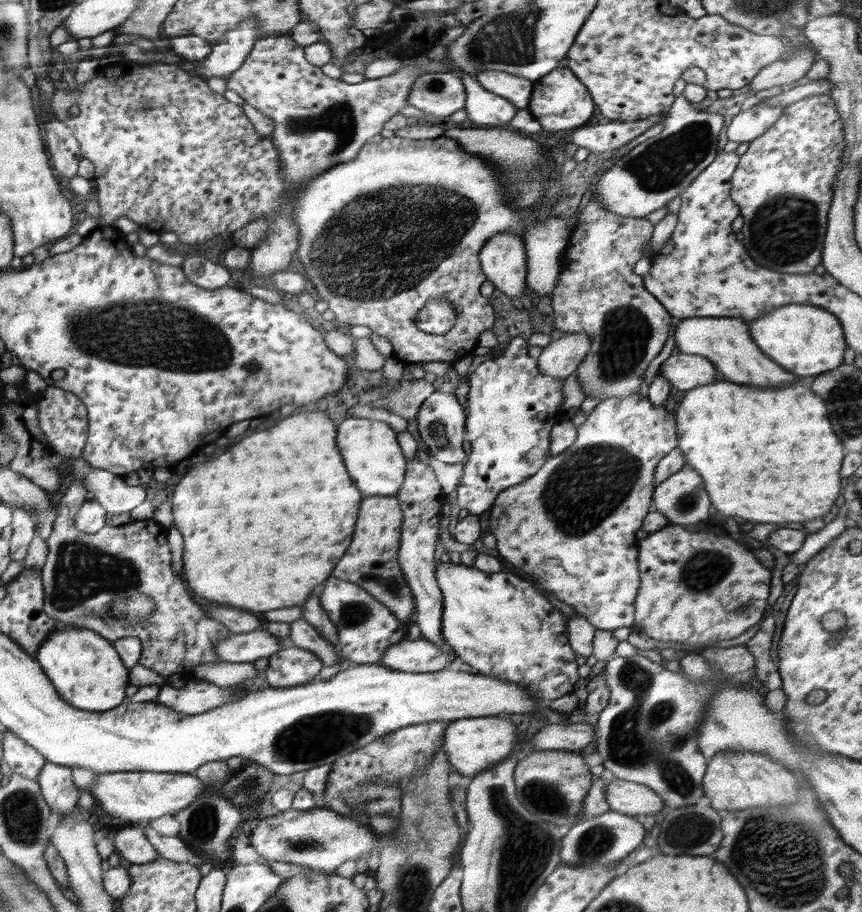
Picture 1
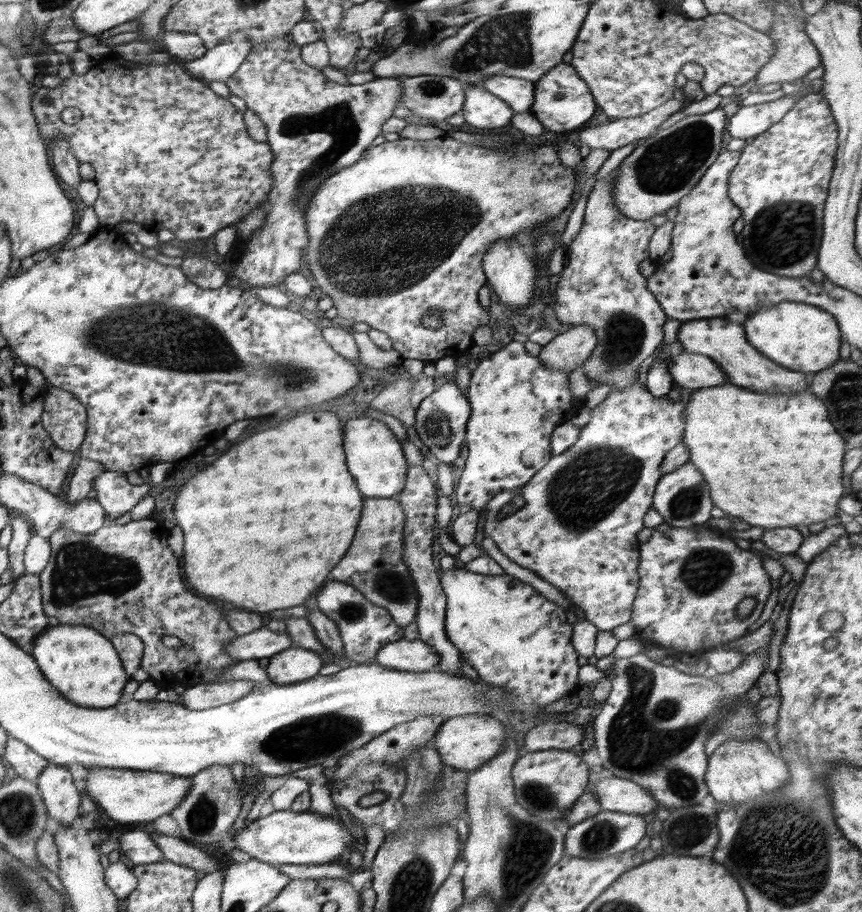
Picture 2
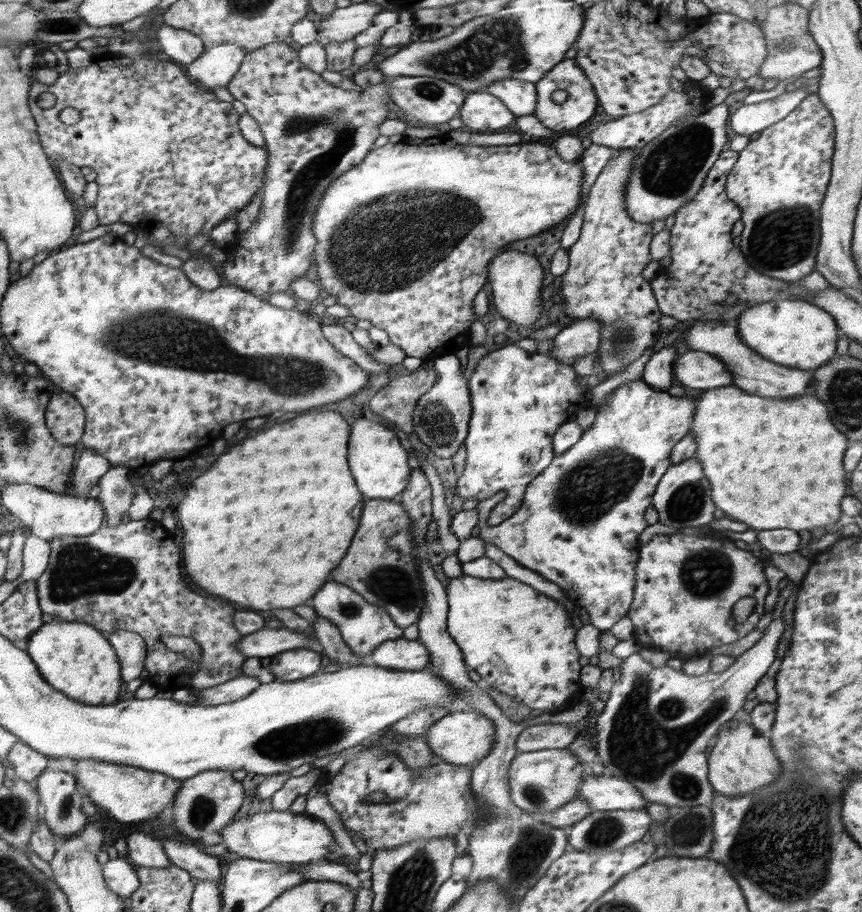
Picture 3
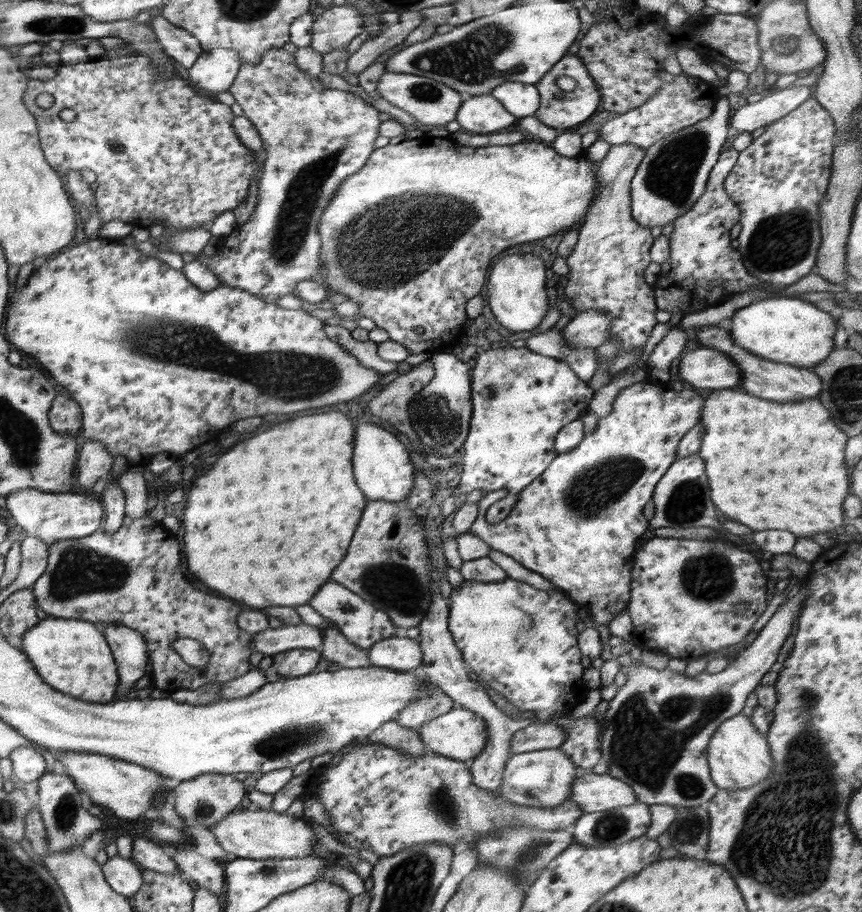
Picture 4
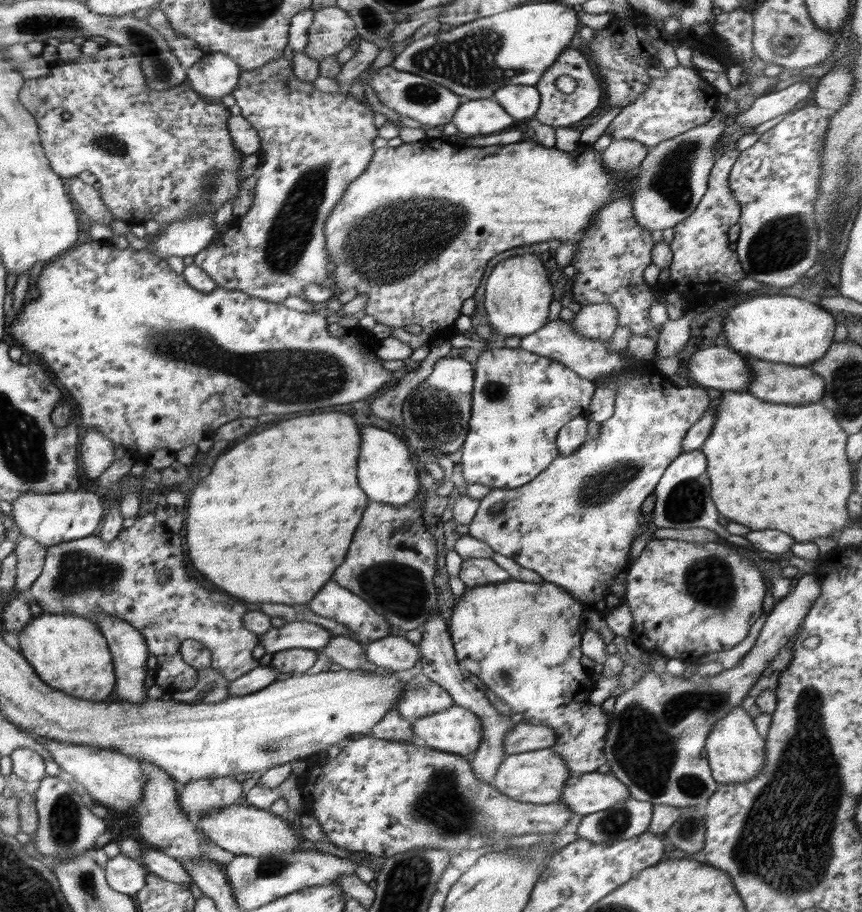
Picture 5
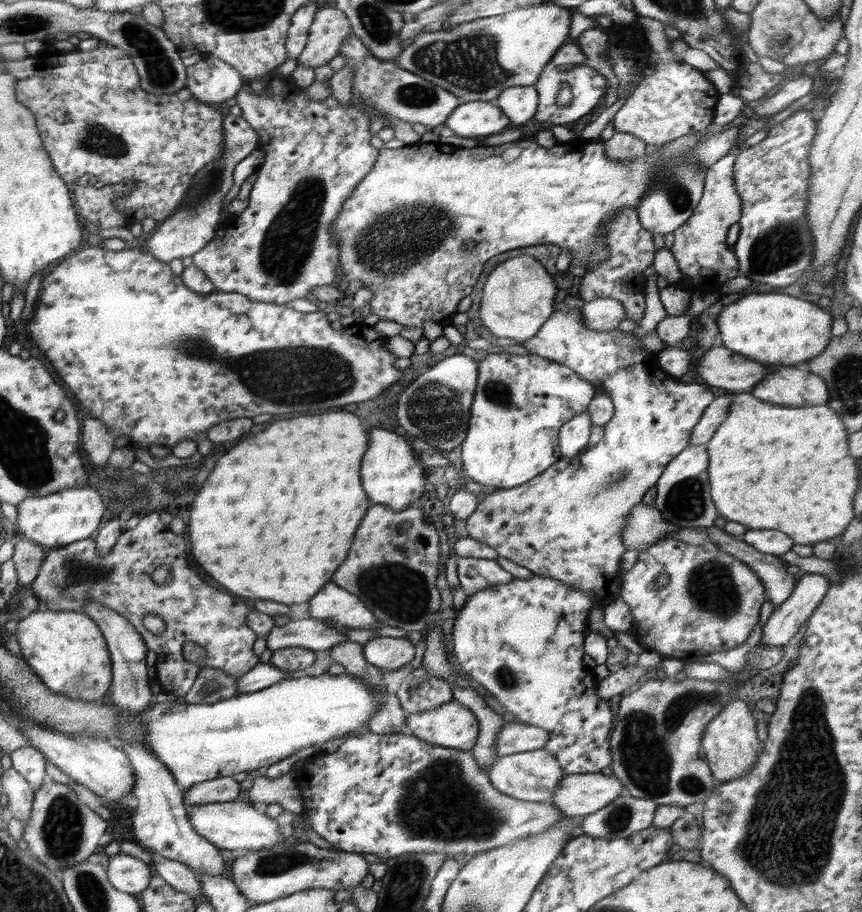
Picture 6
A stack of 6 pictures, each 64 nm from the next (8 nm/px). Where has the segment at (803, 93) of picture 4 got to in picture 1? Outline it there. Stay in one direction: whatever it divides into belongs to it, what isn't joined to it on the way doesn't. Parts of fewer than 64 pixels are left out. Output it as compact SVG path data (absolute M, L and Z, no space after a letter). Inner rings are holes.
M762 104L740 111L728 126L728 139L739 144L750 143L764 134L782 116L782 112L784 112L784 107L780 105Z

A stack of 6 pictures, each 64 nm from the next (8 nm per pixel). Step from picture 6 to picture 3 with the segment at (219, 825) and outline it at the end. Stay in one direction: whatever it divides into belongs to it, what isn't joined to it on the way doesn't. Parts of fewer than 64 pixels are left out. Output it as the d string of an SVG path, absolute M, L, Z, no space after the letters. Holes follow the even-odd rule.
M277 811L232 817L219 834L230 853L240 857L253 858L257 861L274 861L275 863L310 863L324 861L331 852L336 840L327 825L321 820L311 818L305 813L296 814L292 811Z

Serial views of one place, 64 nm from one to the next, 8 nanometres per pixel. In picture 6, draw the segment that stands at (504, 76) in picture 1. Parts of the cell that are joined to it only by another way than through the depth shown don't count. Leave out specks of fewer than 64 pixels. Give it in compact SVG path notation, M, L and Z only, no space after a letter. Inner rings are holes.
M535 86L512 87L502 90L495 103L510 118L510 123L518 125L533 119L538 106Z

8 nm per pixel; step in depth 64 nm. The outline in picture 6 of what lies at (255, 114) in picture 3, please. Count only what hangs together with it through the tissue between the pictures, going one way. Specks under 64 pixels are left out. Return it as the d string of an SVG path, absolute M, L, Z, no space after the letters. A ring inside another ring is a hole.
M277 67L260 79L245 80L245 84L238 90L238 94L234 96L238 106L240 106L242 110L242 117L244 117L244 120L247 120L248 124L258 133L260 147L263 148L267 154L264 156L264 162L262 162L256 170L257 180L254 181L254 185L252 185L250 201L248 201L246 210L236 215L232 228L226 228L222 231L218 229L214 237L210 239L210 242L206 243L206 246L198 250L196 254L192 255L193 265L206 274L217 291L244 294L244 296L250 298L250 300L258 302L272 302L274 304L288 305L288 302L292 302L292 300L296 300L298 297L308 296L308 294L317 287L332 285L337 281L340 268L340 261L338 261L340 260L340 257L338 257L340 256L340 247L338 247L336 239L332 237L330 228L332 228L332 222L338 218L338 214L341 214L344 202L352 196L354 188L357 188L358 184L362 182L362 178L374 168L379 150L370 144L370 139L373 134L370 132L368 111L358 109L356 104L342 106L342 104L331 95L324 100L313 101L304 94L305 90L306 88L303 90L303 88L294 86L294 82L292 82L291 78L281 76Z

